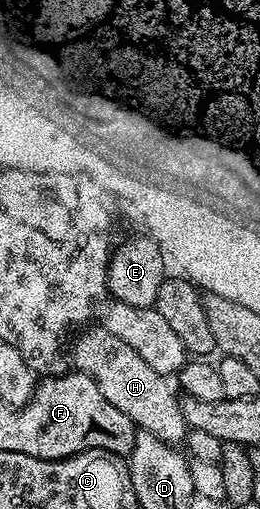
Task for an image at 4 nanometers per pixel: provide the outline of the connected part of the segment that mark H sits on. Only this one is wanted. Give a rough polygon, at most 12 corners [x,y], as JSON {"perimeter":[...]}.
{"perimeter":[[101,324],[73,369],[138,430],[171,444],[188,427],[171,379]]}

